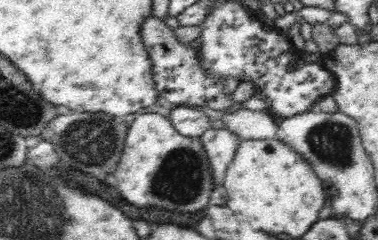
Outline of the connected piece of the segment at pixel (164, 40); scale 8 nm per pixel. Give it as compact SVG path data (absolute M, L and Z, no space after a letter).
M154 18L142 25L144 42L150 49L152 64L154 64L154 80L160 97L170 103L186 106L202 106L212 109L230 109L236 103L236 91L230 87L228 74L214 72L206 60L204 52L190 45L178 36L178 30L170 27L164 18Z

